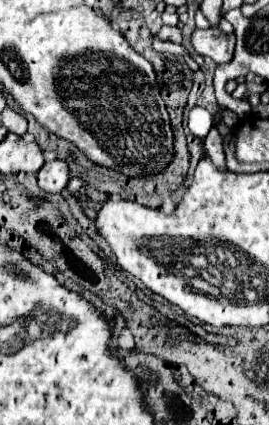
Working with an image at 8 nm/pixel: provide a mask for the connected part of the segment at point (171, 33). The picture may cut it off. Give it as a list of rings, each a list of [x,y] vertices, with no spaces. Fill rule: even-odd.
[[[162,25],[160,33],[158,33],[158,39],[162,39],[162,41],[172,41],[172,43],[180,43],[180,41],[182,41],[182,33],[180,33],[178,27]]]

